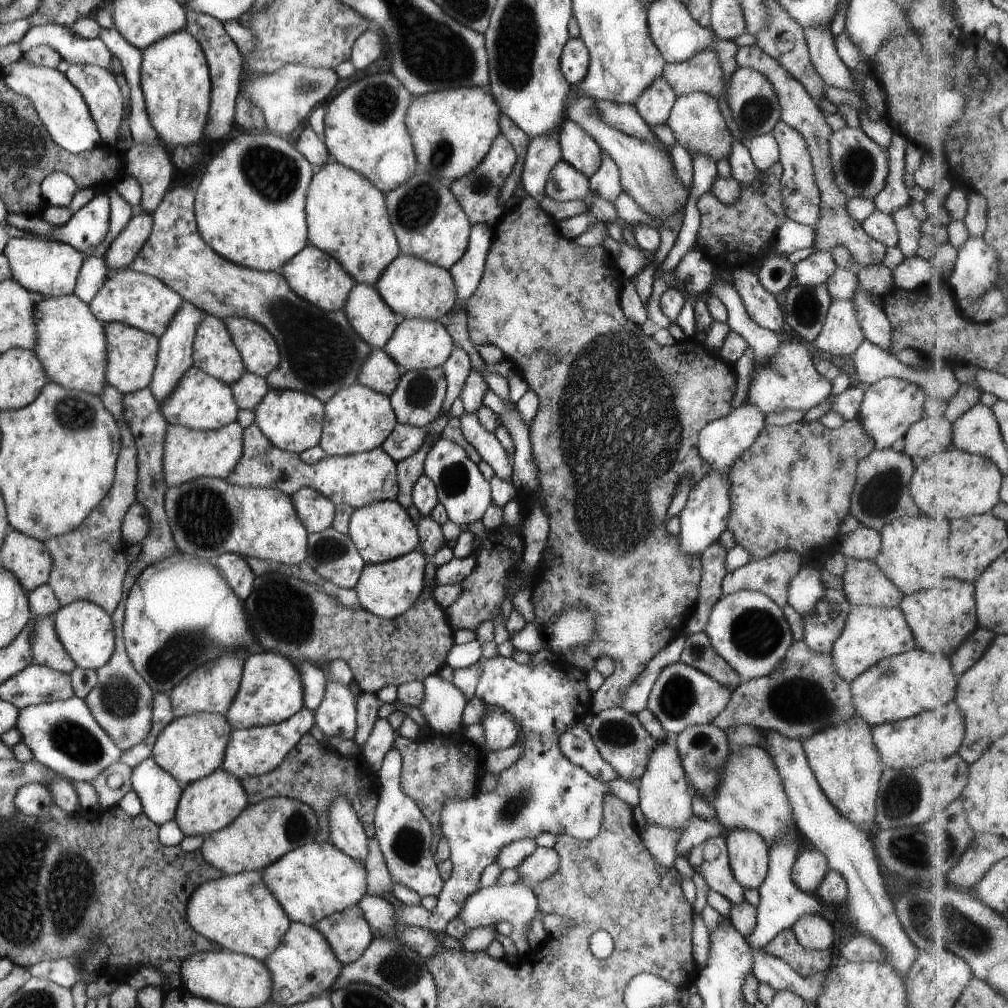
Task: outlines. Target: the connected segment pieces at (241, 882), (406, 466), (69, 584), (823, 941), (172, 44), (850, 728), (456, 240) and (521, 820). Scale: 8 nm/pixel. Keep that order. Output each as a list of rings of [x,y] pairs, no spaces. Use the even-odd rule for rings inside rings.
[[[244,871],[204,882],[191,894],[186,916],[198,934],[216,942],[223,949],[263,961],[282,942],[291,923],[280,902],[268,890],[261,871]]]
[[[428,434],[424,444],[422,444],[422,448],[420,448],[416,454],[412,454],[412,456],[409,456],[406,460],[402,460],[402,462],[397,462],[399,493],[395,501],[398,502],[402,508],[408,508],[410,504],[413,503],[413,486],[416,484],[418,478],[422,476],[424,460],[431,446],[432,438],[430,438],[430,434]]]
[[[106,385],[100,392],[106,410],[112,414],[120,428],[120,442],[122,448],[115,468],[112,488],[100,501],[97,508],[84,518],[82,524],[68,534],[52,536],[45,540],[46,548],[52,556],[52,572],[48,579],[48,586],[52,588],[58,602],[63,607],[72,601],[86,601],[104,608],[108,614],[116,610],[122,600],[122,584],[129,564],[126,551],[129,546],[120,534],[120,524],[129,506],[136,502],[136,484],[138,484],[138,465],[136,438],[124,420],[124,404],[121,392],[114,386]]]
[[[812,912],[812,914],[800,916],[792,924],[791,929],[796,940],[804,945],[804,948],[819,951],[832,947],[834,930],[821,912]]]
[[[188,30],[172,32],[144,48],[140,78],[150,124],[160,140],[170,148],[206,142],[204,128],[208,124],[212,81],[206,56]]]
[[[861,718],[828,725],[806,738],[803,747],[808,764],[830,804],[862,832],[876,828],[876,798],[884,765],[874,744],[872,727]]]
[[[416,172],[408,182],[385,195],[386,208],[400,252],[436,264],[444,270],[450,270],[464,256],[472,226],[449,183],[449,180],[438,180],[428,172]]]
[[[498,655],[496,658],[480,660],[482,674],[476,685],[475,697],[483,700],[487,704],[500,706],[520,724],[520,734],[517,742],[522,744],[522,754],[520,758],[498,775],[496,788],[492,792],[477,791],[470,798],[446,798],[442,806],[442,818],[440,818],[440,830],[448,840],[450,846],[449,858],[453,862],[452,874],[448,880],[444,881],[444,888],[437,896],[438,902],[434,910],[426,910],[418,902],[414,906],[404,903],[394,906],[394,928],[396,926],[412,926],[429,931],[444,931],[450,920],[458,916],[462,910],[466,898],[480,889],[480,876],[482,870],[492,864],[498,858],[500,850],[506,844],[520,839],[535,839],[542,832],[552,832],[552,834],[568,834],[580,840],[592,840],[600,832],[603,816],[603,800],[606,794],[612,794],[614,789],[616,798],[630,804],[634,809],[639,805],[639,788],[634,784],[628,784],[623,780],[602,782],[592,778],[584,768],[572,764],[558,746],[558,738],[568,730],[570,724],[582,720],[586,714],[591,714],[591,690],[586,684],[586,673],[576,666],[556,662],[540,662],[540,664],[520,664],[510,657]]]

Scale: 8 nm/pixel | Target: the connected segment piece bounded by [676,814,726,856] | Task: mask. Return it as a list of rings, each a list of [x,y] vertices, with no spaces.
[[[694,814],[692,820],[688,820],[686,830],[683,830],[682,838],[678,840],[676,855],[685,856],[694,846],[698,846],[704,840],[712,837],[724,837],[725,834],[726,830],[719,820],[704,820]]]

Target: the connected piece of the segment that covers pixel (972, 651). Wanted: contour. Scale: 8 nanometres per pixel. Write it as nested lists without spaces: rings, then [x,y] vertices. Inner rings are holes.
[[[978,627],[978,630],[975,630],[974,634],[971,634],[960,647],[960,650],[952,656],[955,673],[961,678],[972,670],[988,654],[995,638],[998,638],[995,631],[988,627]]]

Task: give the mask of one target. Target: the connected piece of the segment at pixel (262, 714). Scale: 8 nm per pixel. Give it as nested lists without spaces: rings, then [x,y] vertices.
[[[262,652],[246,658],[238,692],[225,715],[233,729],[245,729],[280,724],[294,716],[302,707],[304,686],[296,664],[287,656]]]

